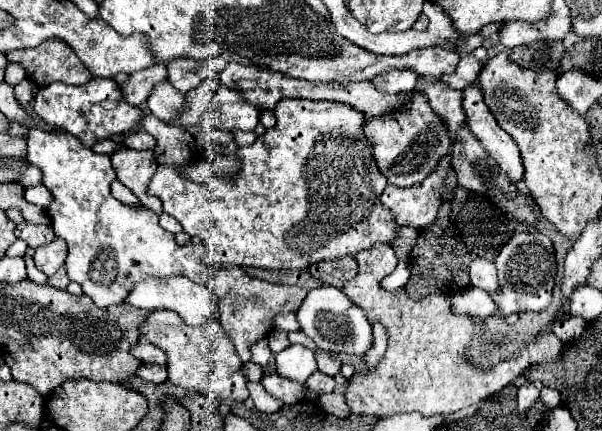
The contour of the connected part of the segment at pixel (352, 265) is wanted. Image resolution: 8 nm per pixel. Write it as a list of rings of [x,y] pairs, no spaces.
[[[347,256],[347,258],[337,258],[337,260],[325,260],[325,262],[317,262],[309,268],[309,272],[325,282],[325,284],[331,284],[335,288],[343,288],[343,284],[351,278],[355,278],[357,274],[357,262],[353,256]]]

